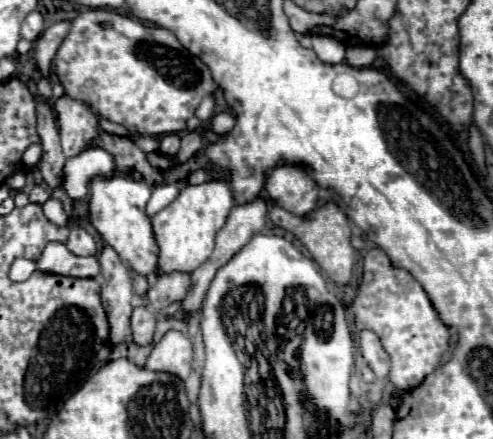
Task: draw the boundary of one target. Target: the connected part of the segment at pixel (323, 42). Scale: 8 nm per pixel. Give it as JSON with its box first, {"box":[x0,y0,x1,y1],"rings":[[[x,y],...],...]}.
{"box":[312,35,346,63],"rings":[[[324,35],[312,37],[312,49],[324,63],[342,63],[346,53],[346,47],[338,39],[324,37]]]}

